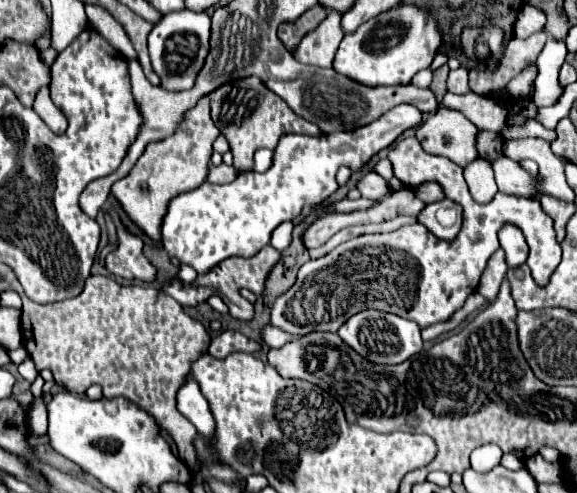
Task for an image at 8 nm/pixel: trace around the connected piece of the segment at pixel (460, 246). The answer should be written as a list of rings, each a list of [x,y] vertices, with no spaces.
[[[415,136],[397,142],[387,158],[393,166],[393,176],[405,188],[413,190],[425,182],[437,182],[445,198],[463,208],[463,226],[455,242],[449,248],[431,248],[431,240],[423,240],[423,232],[411,228],[411,224],[389,234],[367,234],[347,240],[327,256],[309,260],[299,268],[295,284],[271,308],[271,326],[295,336],[313,330],[337,332],[349,316],[367,308],[409,318],[421,328],[443,322],[475,292],[491,254],[499,250],[497,234],[505,224],[513,224],[523,232],[529,244],[526,264],[535,282],[541,286],[549,282],[561,258],[561,246],[555,240],[553,220],[543,212],[539,200],[499,194],[495,202],[479,206],[469,196],[463,170],[449,158],[427,154]]]

